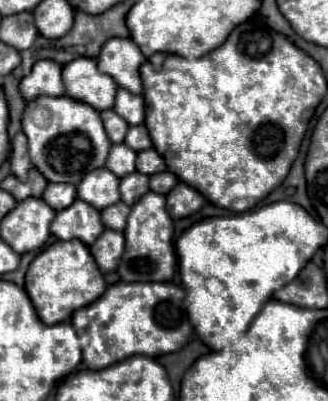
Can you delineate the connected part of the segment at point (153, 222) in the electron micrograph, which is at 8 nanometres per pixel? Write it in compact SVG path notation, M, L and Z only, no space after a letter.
M146 192L134 206L128 216L126 228L126 254L118 266L118 274L124 282L168 282L174 276L176 252L172 244L174 226L172 218L166 212L164 196Z

